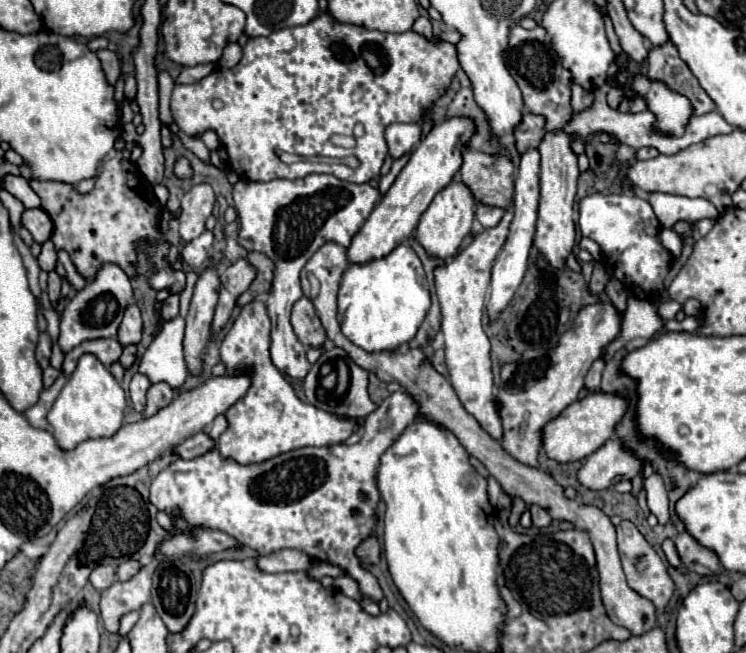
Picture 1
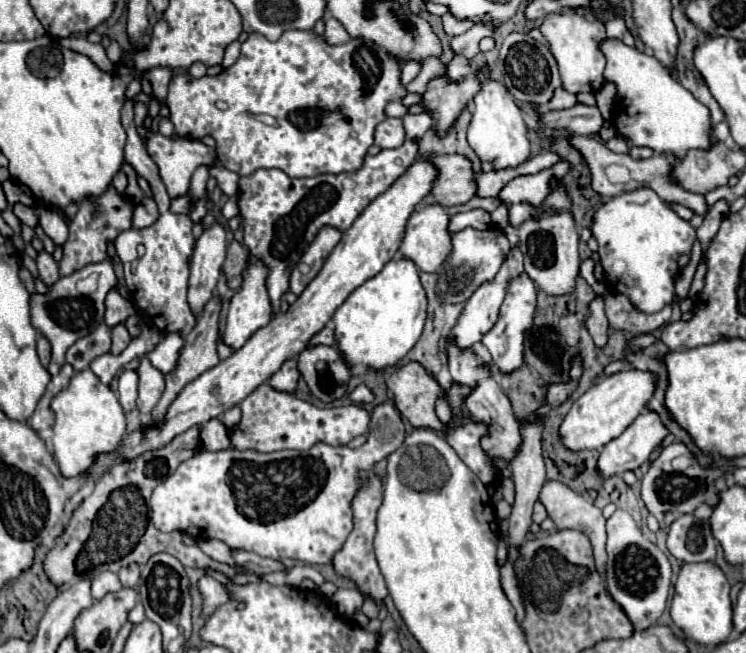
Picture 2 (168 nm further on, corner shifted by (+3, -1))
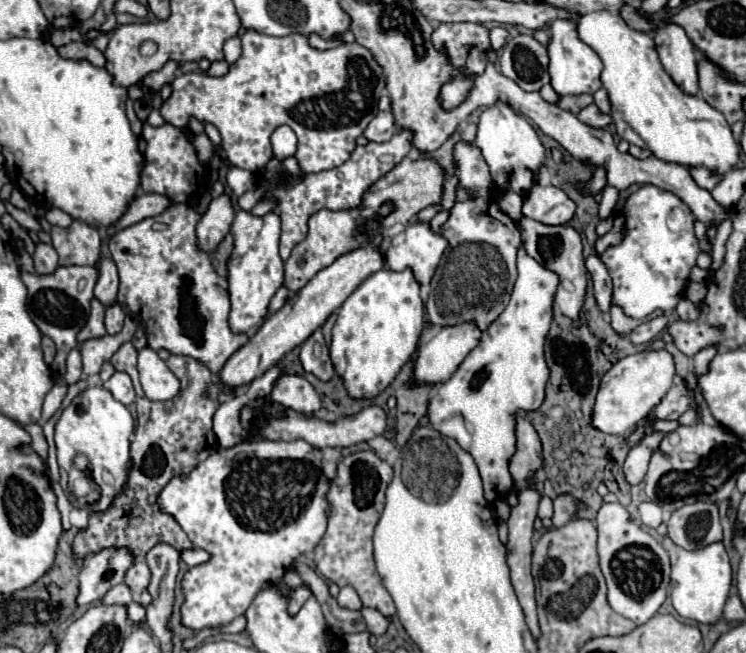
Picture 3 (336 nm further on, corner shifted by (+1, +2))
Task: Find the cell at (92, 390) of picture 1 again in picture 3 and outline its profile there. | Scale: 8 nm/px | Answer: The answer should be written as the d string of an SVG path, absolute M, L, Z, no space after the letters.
M88 387L84 393L80 393L60 415L56 423L56 455L60 465L60 477L66 489L68 473L72 467L72 461L76 455L84 453L90 459L90 471L94 483L100 487L100 499L90 507L90 513L106 511L114 497L124 489L128 481L128 473L132 469L132 457L130 457L130 435L134 433L134 419L126 405L118 403L110 391L104 387Z

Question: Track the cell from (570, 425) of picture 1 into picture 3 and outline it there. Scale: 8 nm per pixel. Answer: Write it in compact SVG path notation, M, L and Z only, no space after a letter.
M666 349L640 351L618 361L602 379L594 405L594 427L604 433L624 435L636 427L662 401L676 377L674 359Z

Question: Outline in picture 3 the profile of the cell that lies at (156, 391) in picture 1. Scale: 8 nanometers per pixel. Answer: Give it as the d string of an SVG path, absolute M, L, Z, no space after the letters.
M152 347L138 351L138 373L142 389L152 401L168 401L180 393L178 377L168 369L166 361L162 361Z

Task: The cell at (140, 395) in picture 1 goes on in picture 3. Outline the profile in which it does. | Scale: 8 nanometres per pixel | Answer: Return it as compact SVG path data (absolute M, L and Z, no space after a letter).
M114 373L106 383L104 387L114 395L116 401L124 403L124 405L130 405L134 403L134 387L132 387L132 381L126 373Z

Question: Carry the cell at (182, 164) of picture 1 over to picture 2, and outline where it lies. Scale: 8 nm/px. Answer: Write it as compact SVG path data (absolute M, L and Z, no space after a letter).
M140 130L142 138L148 138L146 146L148 146L148 154L152 156L152 160L158 164L160 168L160 176L162 176L162 182L170 194L170 198L180 198L188 192L190 188L190 178L194 174L194 170L202 164L214 164L216 162L216 152L214 148L208 148L206 144L202 144L200 140L190 140L190 138L180 138L180 136L172 136L172 138L166 138L162 134L154 134L154 132L148 132L148 130Z

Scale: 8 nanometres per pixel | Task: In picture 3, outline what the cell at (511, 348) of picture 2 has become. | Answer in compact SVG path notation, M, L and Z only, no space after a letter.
M520 247L520 251L518 251L518 279L516 279L516 285L514 285L514 291L512 291L512 297L510 297L508 307L502 311L502 315L500 315L486 331L482 331L480 343L478 343L478 345L468 353L468 357L460 363L458 371L452 375L452 379L448 379L446 383L440 383L440 385L436 385L436 387L432 389L434 395L432 395L430 401L428 401L428 419L430 419L432 427L434 427L436 431L440 431L442 435L456 439L458 445L474 457L474 461L476 461L476 465L478 465L478 471L480 471L480 477L482 477L482 483L484 483L484 497L486 497L488 503L494 503L494 501L498 501L498 499L506 499L508 493L510 493L510 489L512 489L512 477L510 477L510 471L508 471L508 461L510 461L510 457L512 457L514 451L516 451L516 415L518 415L518 411L520 411L520 409L522 409L522 411L536 411L536 409L542 405L542 401L544 401L544 389L546 389L546 383L548 383L548 377L550 377L550 369L548 369L546 359L544 359L544 343L546 343L546 335L548 335L550 323L552 323L552 305L554 305L556 289L558 289L558 275L556 275L554 271L546 269L546 267L544 267L542 263L538 263L536 259L532 259L532 257Z

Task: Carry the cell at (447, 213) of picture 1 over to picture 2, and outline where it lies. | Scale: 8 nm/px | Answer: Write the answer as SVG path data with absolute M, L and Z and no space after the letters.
M428 202L422 208L418 208L410 216L406 226L406 234L400 246L402 256L410 258L422 272L436 272L452 252L452 234L448 230L448 224L450 224L450 214L444 206L436 202Z

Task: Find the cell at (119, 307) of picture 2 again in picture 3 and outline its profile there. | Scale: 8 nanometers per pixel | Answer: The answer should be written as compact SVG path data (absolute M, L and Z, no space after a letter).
M100 257L94 267L98 271L94 297L100 299L104 305L114 303L116 295L118 295L118 271L116 271L114 261L108 257Z

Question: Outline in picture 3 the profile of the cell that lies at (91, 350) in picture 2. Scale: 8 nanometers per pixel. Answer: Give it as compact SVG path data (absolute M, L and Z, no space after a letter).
M92 299L92 311L90 311L90 317L84 325L84 329L78 333L78 341L86 341L86 339L92 339L92 337L102 337L106 335L106 329L104 329L104 305L98 301L98 299Z

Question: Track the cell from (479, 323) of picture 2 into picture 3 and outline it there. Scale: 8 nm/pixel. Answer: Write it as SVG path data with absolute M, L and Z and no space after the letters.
M425 321L417 349L413 355L414 373L412 373L412 379L416 381L416 385L438 385L438 383L448 381L454 375L458 365L478 345L478 339L482 333L474 327L474 323L462 323L458 327L432 326L427 328L426 325Z

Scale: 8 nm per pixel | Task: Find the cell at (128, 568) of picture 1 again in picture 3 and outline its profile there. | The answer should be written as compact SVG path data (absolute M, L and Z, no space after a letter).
M138 559L134 563L134 567L130 567L130 571L126 573L126 585L132 589L132 593L142 593L150 583L150 569L148 565Z

